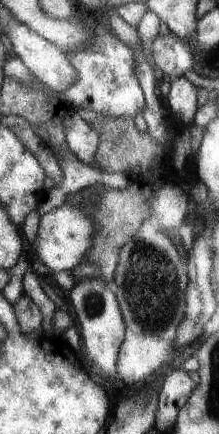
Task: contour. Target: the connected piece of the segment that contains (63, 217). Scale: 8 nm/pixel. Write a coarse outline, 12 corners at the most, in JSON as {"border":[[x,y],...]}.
{"border":[[81,205],[41,217],[29,259],[45,273],[73,271],[95,233]]}

